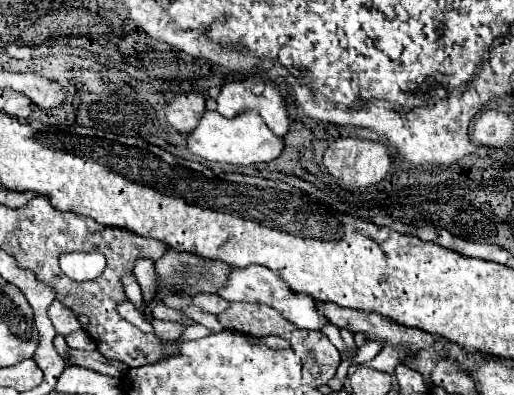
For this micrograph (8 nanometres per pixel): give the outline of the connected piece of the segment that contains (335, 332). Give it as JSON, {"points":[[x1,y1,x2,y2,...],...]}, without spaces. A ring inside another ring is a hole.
{"points":[[325,325,321,331,333,341,333,345,335,345,339,351,345,347,345,343,343,343,343,339,341,339,341,335,339,335,339,327,335,327,335,325]]}

